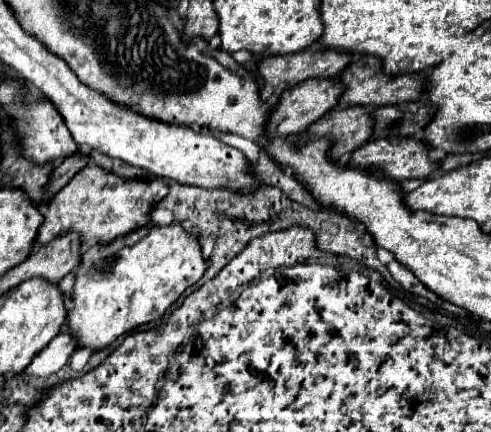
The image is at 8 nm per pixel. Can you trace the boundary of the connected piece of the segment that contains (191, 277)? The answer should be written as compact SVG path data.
M176 223L176 225L168 225L168 227L140 227L140 229L124 235L124 237L120 237L120 239L108 243L108 245L94 245L94 247L90 247L88 251L82 253L80 265L78 265L78 269L74 271L76 283L74 283L74 291L72 291L72 309L68 309L68 315L66 315L66 319L68 319L68 333L78 341L78 347L80 347L80 349L88 347L92 353L102 351L102 349L106 349L112 341L116 341L116 337L120 337L120 335L136 329L138 325L146 325L146 323L150 323L150 321L162 319L162 315L166 313L166 309L168 309L190 285L194 285L194 283L204 275L204 271L206 271L206 261L204 261L204 257L202 257L198 239L196 239L196 237L190 237L190 235L184 231L184 227L178 225L178 223Z

